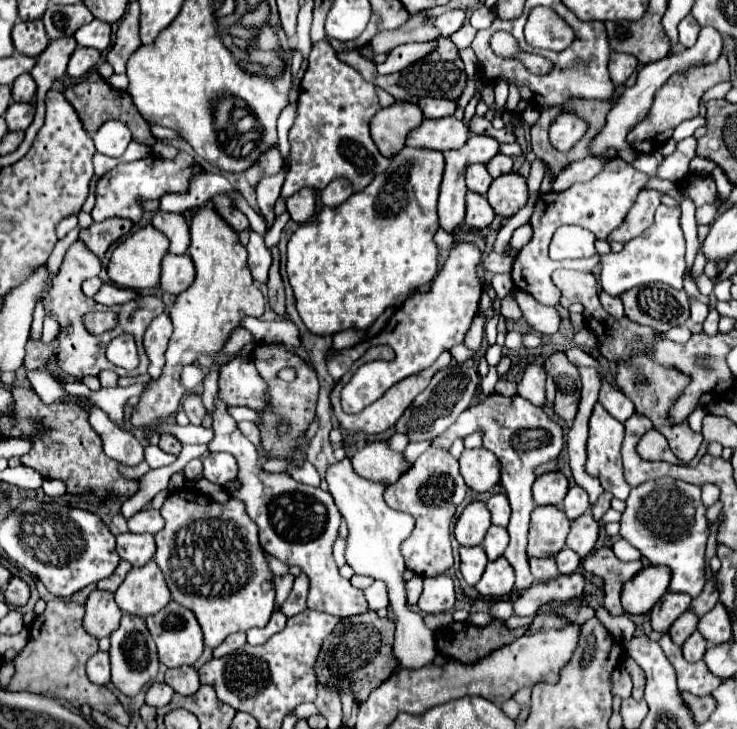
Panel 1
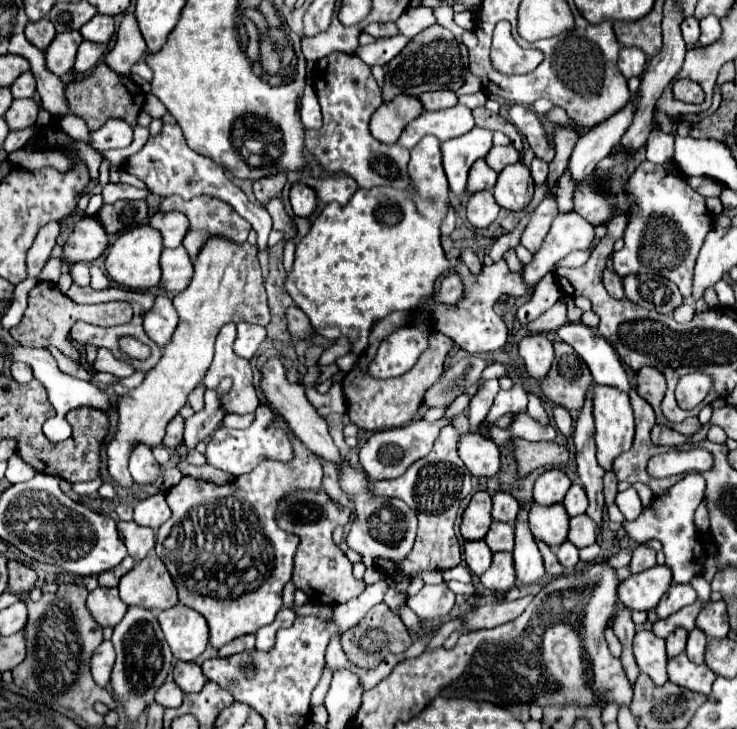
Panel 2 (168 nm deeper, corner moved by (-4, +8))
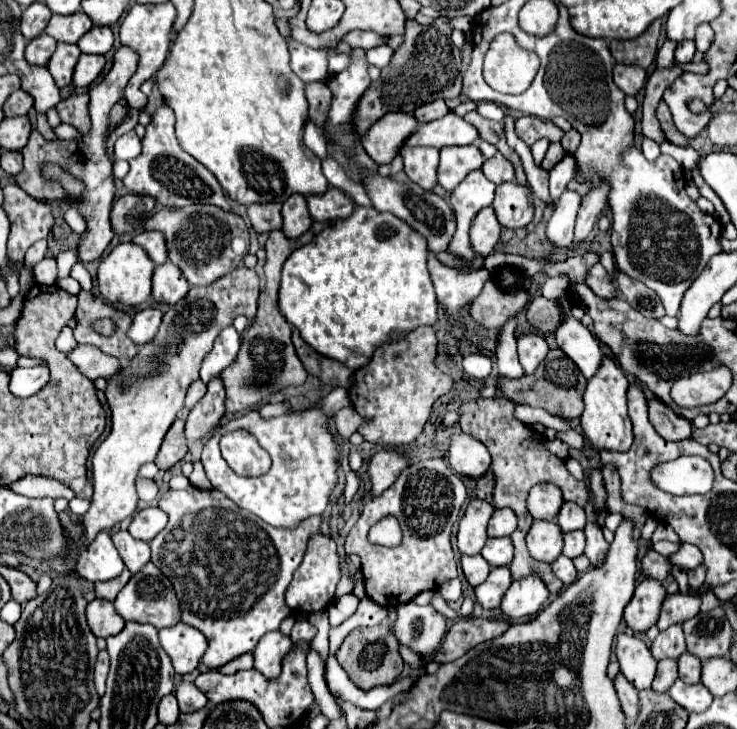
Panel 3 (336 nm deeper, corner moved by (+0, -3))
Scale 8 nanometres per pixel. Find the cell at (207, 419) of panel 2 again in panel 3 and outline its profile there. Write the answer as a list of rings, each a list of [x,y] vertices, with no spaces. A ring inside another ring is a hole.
[[[214,379],[214,383],[208,383],[208,393],[190,411],[186,421],[186,437],[190,441],[206,437],[212,429],[220,425],[224,413],[224,399],[226,395],[222,379]]]

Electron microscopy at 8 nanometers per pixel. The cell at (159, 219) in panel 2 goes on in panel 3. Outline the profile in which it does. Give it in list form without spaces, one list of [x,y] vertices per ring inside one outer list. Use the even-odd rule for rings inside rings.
[[[144,231],[140,235],[132,237],[132,243],[140,245],[146,255],[154,261],[154,265],[162,265],[166,263],[166,241],[164,235],[160,235],[160,231]]]

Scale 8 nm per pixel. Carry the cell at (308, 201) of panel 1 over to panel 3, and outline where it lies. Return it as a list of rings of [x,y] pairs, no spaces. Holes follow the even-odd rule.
[[[292,195],[284,207],[282,207],[282,233],[288,235],[288,239],[296,239],[302,233],[306,233],[312,225],[308,207],[306,207],[306,197],[304,195]]]

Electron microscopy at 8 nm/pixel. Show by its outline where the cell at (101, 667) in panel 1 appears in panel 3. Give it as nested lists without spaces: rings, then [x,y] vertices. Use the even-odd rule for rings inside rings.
[[[100,651],[98,653],[98,661],[96,661],[96,669],[94,669],[94,683],[96,683],[98,695],[102,695],[102,691],[104,691],[104,683],[106,683],[106,675],[108,675],[108,665],[110,665],[108,653]]]

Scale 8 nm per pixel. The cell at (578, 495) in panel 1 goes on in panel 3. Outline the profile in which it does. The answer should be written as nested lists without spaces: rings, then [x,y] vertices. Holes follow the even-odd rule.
[[[564,503],[558,517],[556,517],[556,523],[562,527],[564,533],[570,533],[570,531],[576,531],[576,529],[584,529],[586,525],[586,513],[580,505],[576,503]]]

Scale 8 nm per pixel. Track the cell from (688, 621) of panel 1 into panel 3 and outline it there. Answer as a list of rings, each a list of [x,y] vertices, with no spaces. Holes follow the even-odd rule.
[[[664,659],[662,663],[658,663],[652,689],[656,693],[666,693],[674,685],[676,679],[678,679],[678,665],[676,665],[676,661],[674,659]]]

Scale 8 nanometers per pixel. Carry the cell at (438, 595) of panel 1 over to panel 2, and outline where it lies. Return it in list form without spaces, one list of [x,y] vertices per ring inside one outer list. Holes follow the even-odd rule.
[[[446,582],[424,586],[416,596],[408,598],[408,606],[422,620],[434,620],[452,610],[456,594],[448,588]]]

